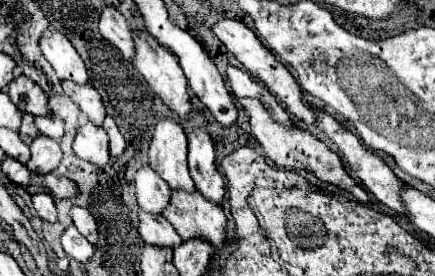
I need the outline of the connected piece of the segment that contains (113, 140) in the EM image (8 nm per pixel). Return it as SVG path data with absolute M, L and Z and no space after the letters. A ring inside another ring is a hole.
M106 116L106 120L104 120L102 128L106 130L106 134L108 134L108 138L110 138L110 154L112 154L112 158L120 156L120 154L124 152L126 142L124 142L124 138L122 138L122 134L120 134L120 130L118 130L116 122L114 122L110 116Z

